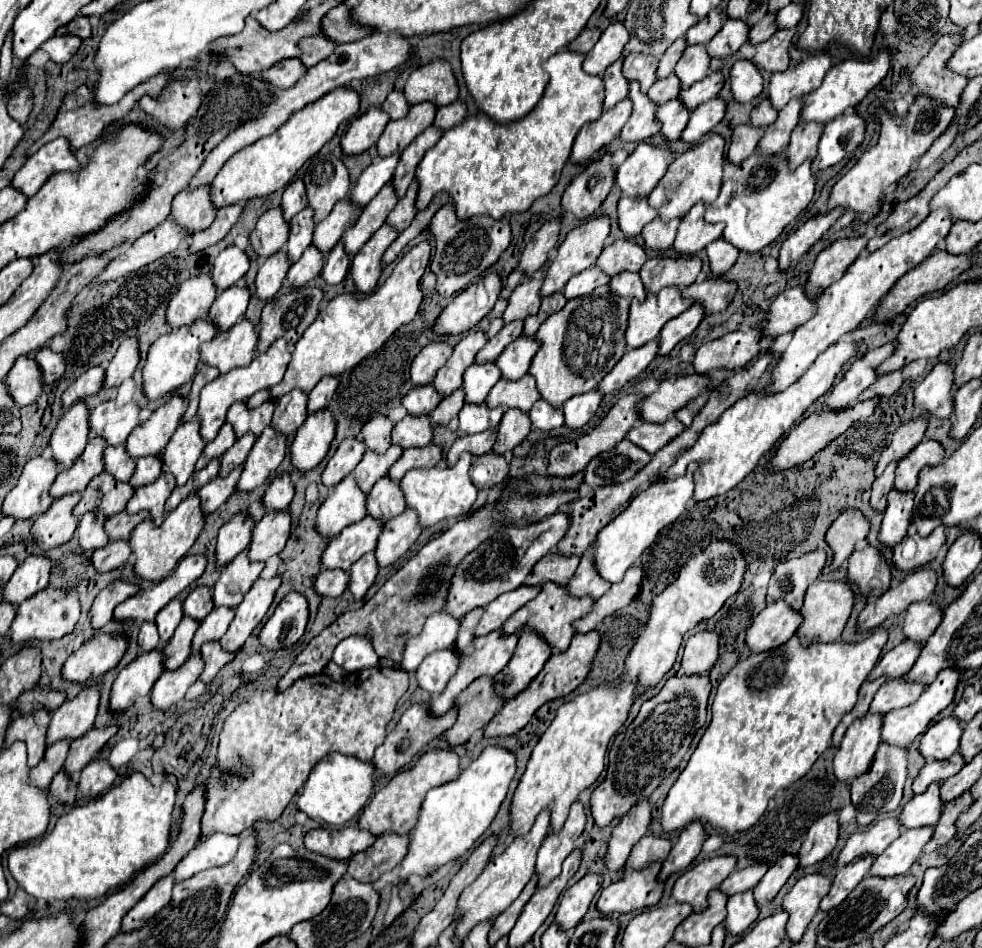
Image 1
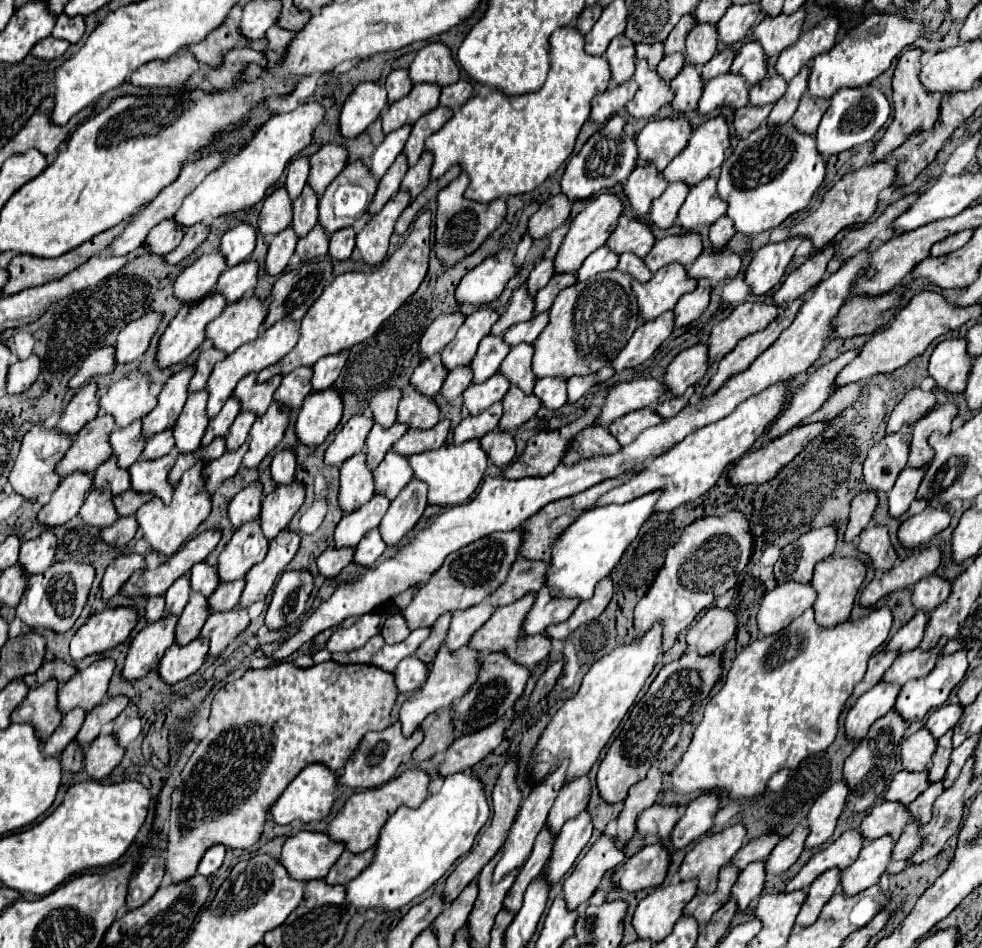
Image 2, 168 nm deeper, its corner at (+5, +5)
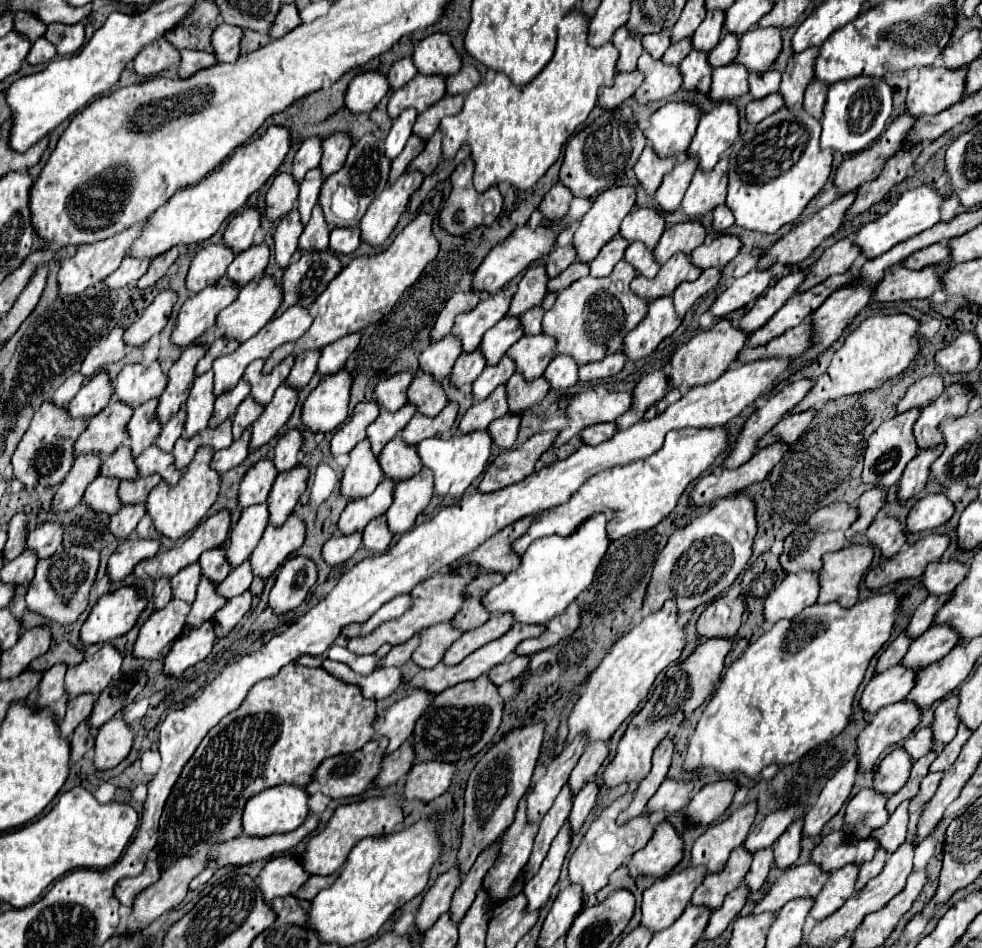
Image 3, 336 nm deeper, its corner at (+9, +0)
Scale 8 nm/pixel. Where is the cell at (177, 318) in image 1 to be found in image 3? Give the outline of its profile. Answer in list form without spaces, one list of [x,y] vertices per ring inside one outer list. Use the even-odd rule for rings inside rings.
[[[209,244],[201,248],[189,266],[187,290],[197,294],[203,288],[215,284],[217,278],[225,276],[225,270],[233,258],[235,254],[225,244]]]

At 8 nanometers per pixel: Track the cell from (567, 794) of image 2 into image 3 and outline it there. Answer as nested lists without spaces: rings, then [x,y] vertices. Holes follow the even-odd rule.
[[[593,742],[585,746],[583,756],[579,758],[567,782],[571,786],[571,794],[577,794],[585,786],[585,782],[595,776],[605,758],[607,758],[607,742]]]

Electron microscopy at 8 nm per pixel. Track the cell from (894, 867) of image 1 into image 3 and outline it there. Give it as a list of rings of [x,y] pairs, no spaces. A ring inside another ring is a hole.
[[[851,862],[851,866],[843,866],[843,870],[831,872],[827,886],[817,894],[815,906],[811,908],[811,916],[815,920],[823,920],[825,916],[831,916],[835,910],[843,906],[843,902],[847,902],[847,898],[851,898],[851,894],[855,892],[859,868],[861,864]]]

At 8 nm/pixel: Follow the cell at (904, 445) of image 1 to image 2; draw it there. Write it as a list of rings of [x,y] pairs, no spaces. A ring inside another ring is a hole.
[[[919,387],[911,389],[905,393],[905,397],[897,403],[897,407],[893,409],[889,423],[887,423],[887,433],[893,433],[895,429],[899,429],[899,425],[903,425],[903,421],[913,421],[927,415],[933,407],[935,407],[935,393],[931,391],[923,391]]]

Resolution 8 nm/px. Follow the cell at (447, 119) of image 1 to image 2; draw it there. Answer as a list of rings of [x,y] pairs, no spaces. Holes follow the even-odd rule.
[[[457,81],[453,85],[443,87],[441,91],[441,105],[443,107],[451,107],[451,109],[459,109],[473,93],[473,85],[469,81]]]

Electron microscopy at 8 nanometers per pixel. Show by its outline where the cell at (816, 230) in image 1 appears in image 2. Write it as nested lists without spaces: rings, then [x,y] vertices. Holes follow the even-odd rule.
[[[799,237],[785,239],[781,243],[765,245],[755,253],[745,271],[745,283],[753,295],[765,295],[781,281],[799,243]]]

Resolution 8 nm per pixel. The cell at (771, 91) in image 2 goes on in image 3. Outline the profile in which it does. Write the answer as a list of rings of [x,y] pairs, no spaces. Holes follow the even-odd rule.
[[[767,70],[765,74],[749,74],[749,92],[755,100],[779,92],[779,84],[781,84],[779,70]]]

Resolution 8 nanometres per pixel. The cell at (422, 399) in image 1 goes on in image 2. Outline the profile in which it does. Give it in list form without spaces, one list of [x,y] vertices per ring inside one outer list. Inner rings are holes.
[[[435,353],[431,357],[425,357],[419,367],[415,369],[413,377],[411,377],[411,383],[415,385],[415,389],[419,389],[421,393],[427,393],[429,397],[435,397],[447,377],[447,369],[441,361],[441,355]]]

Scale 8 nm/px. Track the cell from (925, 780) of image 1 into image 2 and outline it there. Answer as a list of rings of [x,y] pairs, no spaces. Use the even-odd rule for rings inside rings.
[[[899,771],[891,777],[889,789],[885,791],[883,799],[893,801],[893,803],[901,803],[901,805],[909,805],[927,787],[929,787],[929,783],[927,783],[925,771],[923,773],[903,773],[903,771]]]

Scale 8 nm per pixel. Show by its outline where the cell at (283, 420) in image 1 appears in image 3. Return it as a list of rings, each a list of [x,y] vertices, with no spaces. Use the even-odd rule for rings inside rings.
[[[305,352],[299,358],[295,358],[295,366],[291,368],[291,374],[287,376],[285,384],[293,386],[295,390],[305,388],[317,370],[317,360],[319,352]]]

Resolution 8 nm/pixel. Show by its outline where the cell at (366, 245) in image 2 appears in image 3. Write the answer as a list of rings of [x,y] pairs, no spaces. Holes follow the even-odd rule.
[[[405,172],[393,186],[387,186],[379,198],[367,208],[363,216],[361,240],[371,246],[381,246],[393,232],[401,212],[405,210],[411,194],[421,186],[423,176],[419,172]]]

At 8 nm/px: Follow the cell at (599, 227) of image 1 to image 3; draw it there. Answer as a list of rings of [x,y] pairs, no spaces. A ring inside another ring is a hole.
[[[619,186],[619,188],[609,188],[603,190],[597,200],[593,200],[591,210],[581,218],[577,230],[575,230],[575,238],[573,238],[573,248],[577,252],[577,262],[589,264],[599,250],[619,232],[619,224],[621,220],[631,212],[631,208],[635,206],[635,188],[631,186]]]

